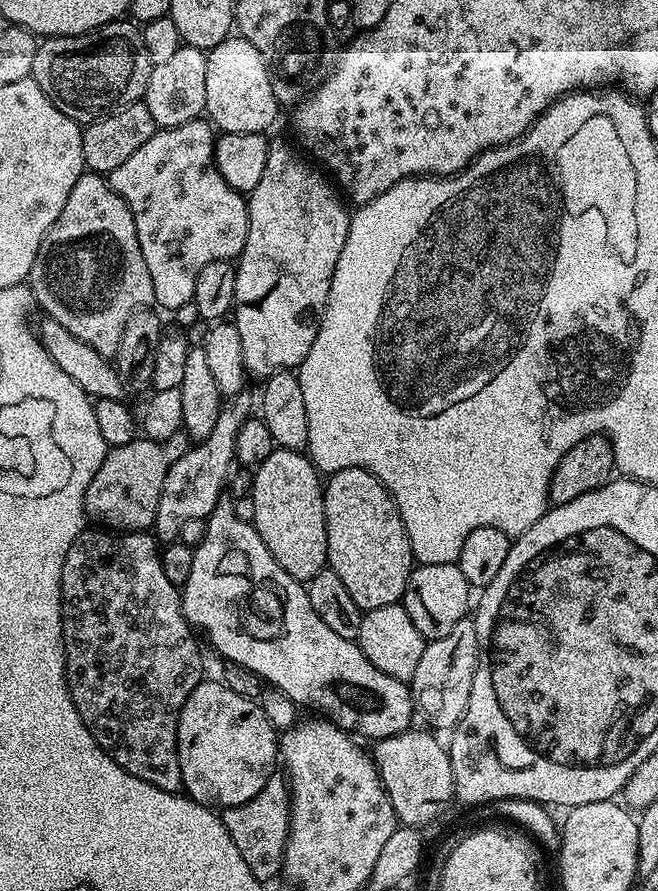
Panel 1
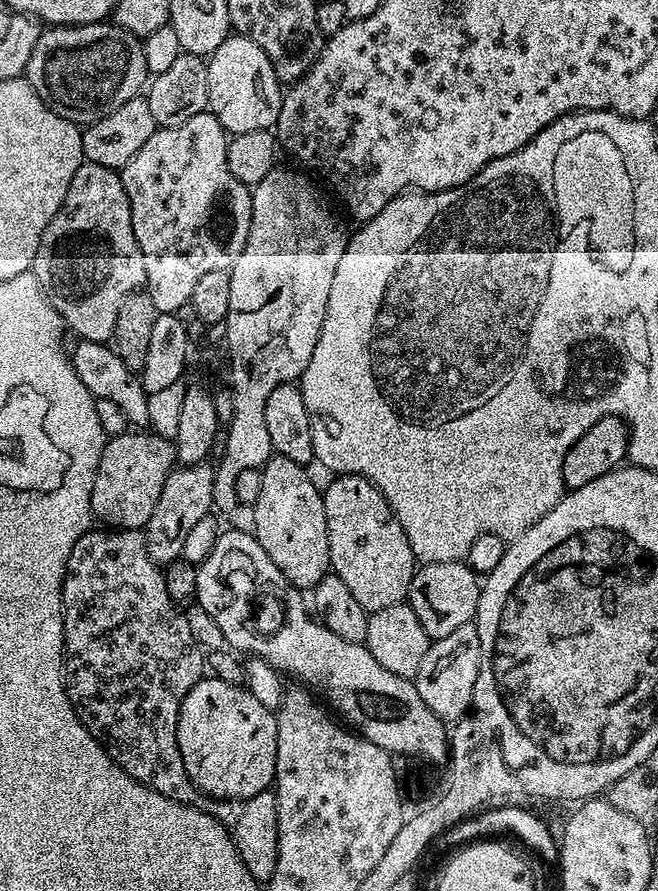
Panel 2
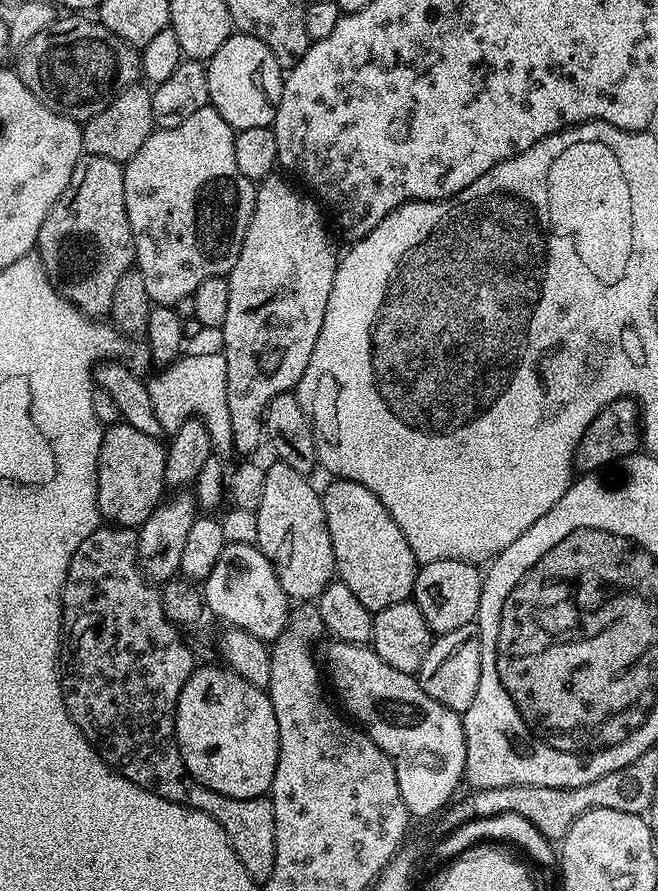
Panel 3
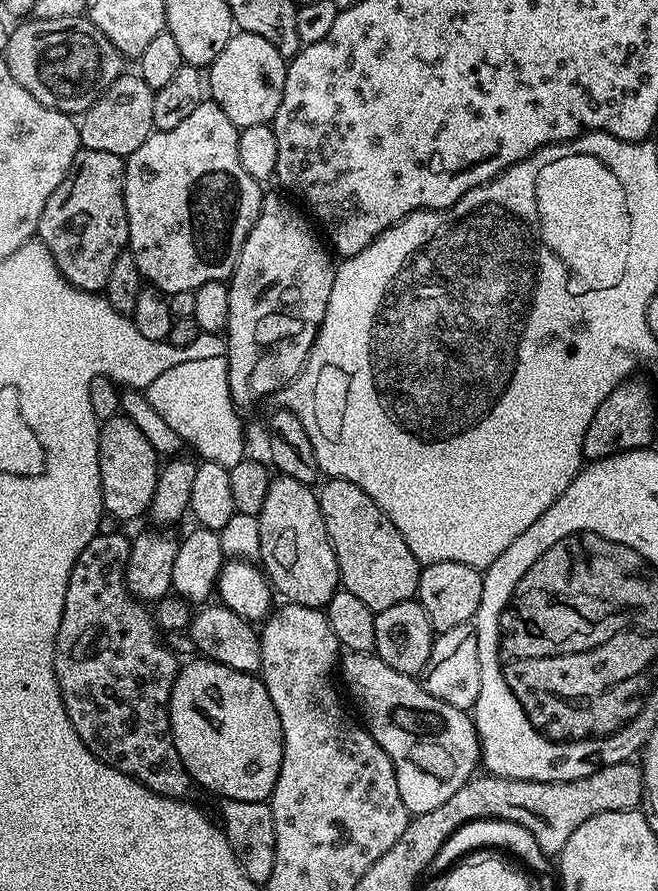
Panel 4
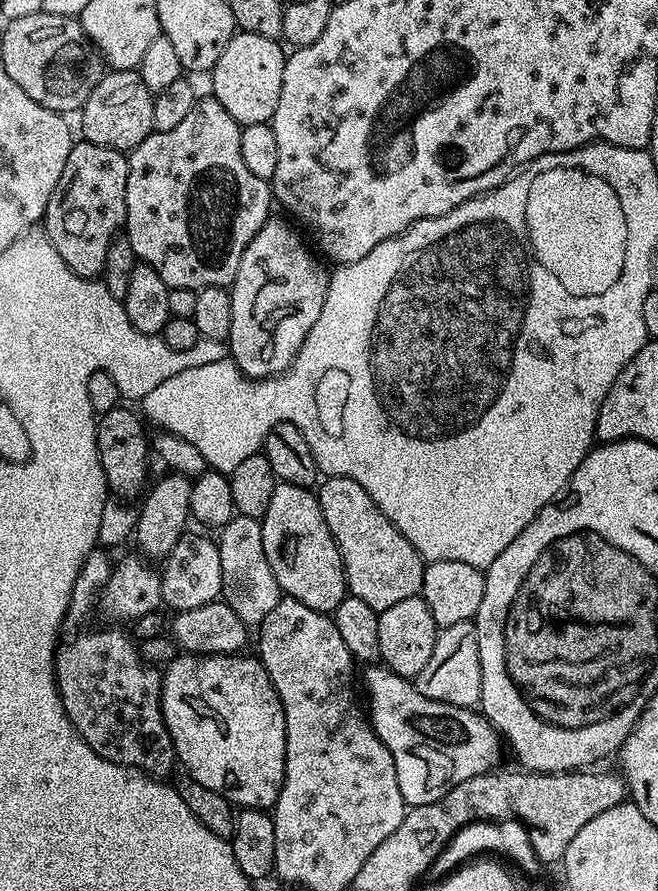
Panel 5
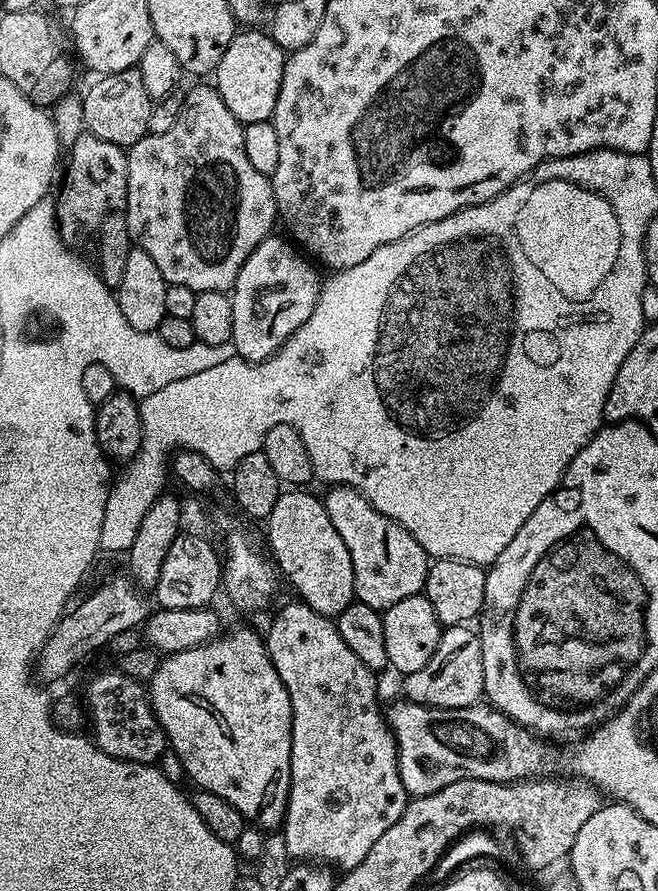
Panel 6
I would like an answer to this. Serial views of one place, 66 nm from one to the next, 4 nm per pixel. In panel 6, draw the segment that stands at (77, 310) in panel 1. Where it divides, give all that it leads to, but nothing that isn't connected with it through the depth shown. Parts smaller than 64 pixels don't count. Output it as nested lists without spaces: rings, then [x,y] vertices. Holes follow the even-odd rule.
[[[83,132],[80,137],[75,140],[72,145],[67,149],[66,152],[66,164],[68,160],[68,177],[64,180],[64,185],[60,188],[60,197],[55,197],[54,203],[56,205],[56,222],[58,225],[58,231],[60,234],[60,239],[64,241],[65,244],[72,246],[75,245],[74,242],[79,238],[80,235],[83,234],[84,228],[92,228],[95,229],[98,225],[108,217],[111,212],[119,212],[121,209],[127,205],[128,202],[128,153],[123,148],[119,148],[118,146],[114,146],[114,142],[106,142],[102,138],[94,138],[94,134],[90,134],[87,132]]]

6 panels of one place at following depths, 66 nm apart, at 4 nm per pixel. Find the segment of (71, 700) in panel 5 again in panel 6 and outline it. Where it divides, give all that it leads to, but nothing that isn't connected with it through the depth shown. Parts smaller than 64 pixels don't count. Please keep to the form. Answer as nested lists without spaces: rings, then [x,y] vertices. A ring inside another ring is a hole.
[[[122,671],[100,672],[89,682],[86,716],[89,721],[92,719],[92,743],[110,754],[110,758],[155,765],[168,748],[168,740],[148,699],[147,687]]]

